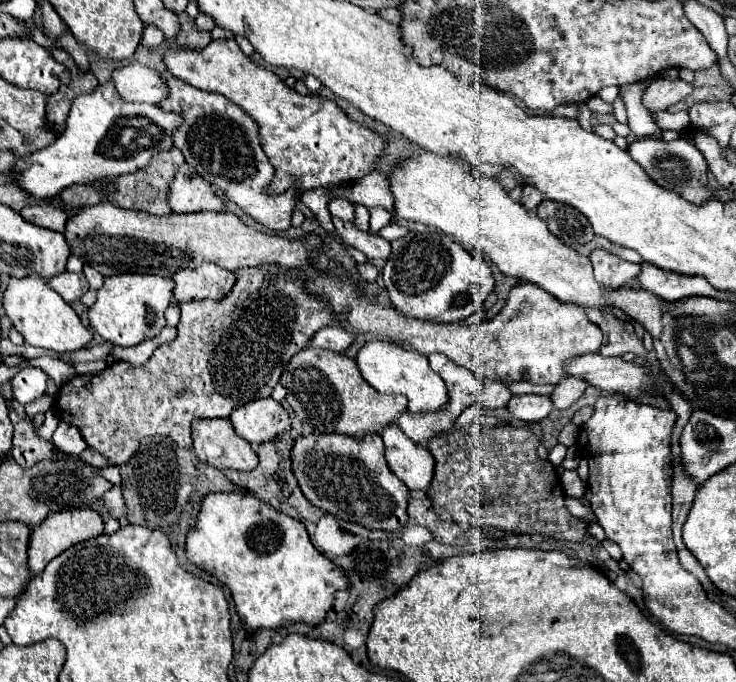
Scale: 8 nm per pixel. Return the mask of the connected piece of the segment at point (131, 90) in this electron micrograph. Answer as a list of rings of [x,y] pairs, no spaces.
[[[130,63],[112,73],[110,79],[124,101],[142,101],[142,103],[160,103],[166,97],[164,79],[146,65]]]

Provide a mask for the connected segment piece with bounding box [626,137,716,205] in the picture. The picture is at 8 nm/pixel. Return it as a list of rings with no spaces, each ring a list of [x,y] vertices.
[[[636,139],[628,145],[626,149],[630,153],[630,157],[646,171],[646,175],[658,183],[664,189],[670,189],[674,193],[680,193],[686,201],[694,203],[694,205],[702,205],[710,199],[714,199],[716,189],[708,185],[708,165],[706,159],[702,157],[702,153],[686,139],[676,139],[676,141],[662,141],[662,139]]]

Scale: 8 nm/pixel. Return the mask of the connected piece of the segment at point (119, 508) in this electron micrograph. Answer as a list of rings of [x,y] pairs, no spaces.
[[[114,485],[112,489],[108,489],[108,491],[104,493],[104,501],[108,503],[108,507],[110,507],[110,511],[112,511],[110,515],[112,515],[114,519],[118,519],[118,517],[124,515],[126,507],[124,507],[124,497],[122,497],[118,485]]]

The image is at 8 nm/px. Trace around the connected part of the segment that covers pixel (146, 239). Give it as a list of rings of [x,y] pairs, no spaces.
[[[106,199],[70,215],[64,237],[72,255],[92,265],[104,277],[118,273],[154,273],[172,277],[178,269],[196,269],[202,263],[216,263],[228,271],[268,263],[284,269],[298,269],[310,265],[308,253],[312,249],[320,249],[320,239],[314,233],[308,241],[288,241],[280,235],[256,231],[232,213],[198,211],[150,215],[146,211],[114,207]]]

